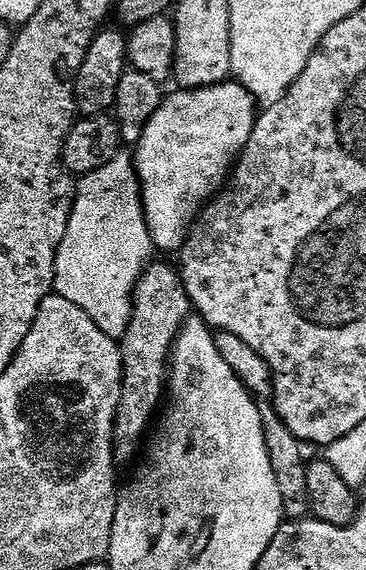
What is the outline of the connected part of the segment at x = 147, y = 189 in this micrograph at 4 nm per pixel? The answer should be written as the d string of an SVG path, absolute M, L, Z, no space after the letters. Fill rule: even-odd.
M224 82L222 84L214 84L213 86L205 86L204 88L184 88L175 90L172 96L171 93L164 95L163 101L159 104L157 114L153 114L153 118L149 118L139 143L134 145L133 148L135 172L139 176L139 190L143 194L143 213L147 219L147 229L151 235L151 243L158 251L160 248L163 252L178 253L182 249L188 234L191 233L191 228L196 220L199 219L199 213L207 207L209 201L216 195L217 190L222 189L225 181L232 175L235 161L238 160L239 155L243 152L243 147L249 142L249 138L253 134L253 126L256 119L257 101L255 97L249 94L249 90L245 90L238 82Z

